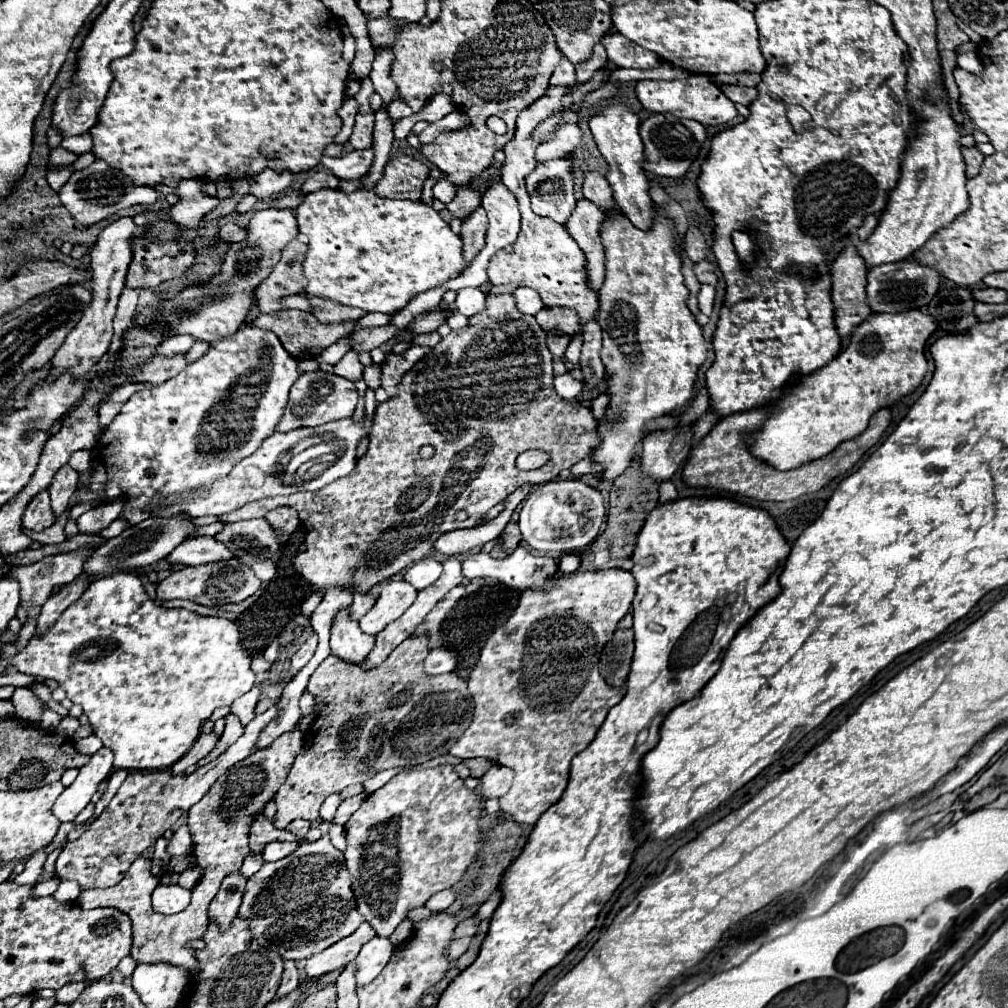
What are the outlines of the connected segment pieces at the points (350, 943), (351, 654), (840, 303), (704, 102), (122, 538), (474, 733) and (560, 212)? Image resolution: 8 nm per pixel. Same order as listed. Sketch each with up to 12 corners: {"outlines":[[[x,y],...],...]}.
{"outlines":[[[363,923],[353,935],[309,957],[305,983],[343,969],[373,937]],[[341,609],[331,625],[331,651],[363,665],[375,637]],[[855,245],[830,266],[841,337],[863,323],[867,265]],[[707,77],[637,81],[651,113],[703,125],[737,117],[733,101]],[[147,519],[85,563],[99,579],[165,559],[193,533],[189,519]],[[625,569],[523,591],[469,677],[455,757],[535,825],[625,697],[597,671]],[[571,159],[525,179],[533,213],[565,223],[575,209]]]}

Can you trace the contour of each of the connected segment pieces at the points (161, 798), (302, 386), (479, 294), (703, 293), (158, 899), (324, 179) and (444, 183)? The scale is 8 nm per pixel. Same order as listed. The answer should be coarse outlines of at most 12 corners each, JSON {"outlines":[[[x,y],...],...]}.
{"outlines":[[[277,705],[193,773],[133,771],[57,875],[113,887],[209,787],[249,757]],[[301,373],[277,431],[351,417],[353,381]],[[461,289],[457,311],[471,317],[485,309],[481,289]],[[703,285],[699,291],[701,313],[711,315],[715,287]],[[157,885],[153,909],[165,915],[186,909],[191,891],[181,885]],[[313,173],[301,185],[299,193],[335,189],[331,173]],[[445,177],[433,185],[433,197],[441,203],[453,199],[455,189]]]}

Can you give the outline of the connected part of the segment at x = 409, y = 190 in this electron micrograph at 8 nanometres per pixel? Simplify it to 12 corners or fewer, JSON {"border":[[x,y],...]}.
{"border":[[393,157],[375,195],[419,201],[429,165]]}

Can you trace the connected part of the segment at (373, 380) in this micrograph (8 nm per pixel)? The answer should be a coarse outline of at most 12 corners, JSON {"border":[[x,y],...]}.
{"border":[[369,365],[363,381],[367,389],[377,389],[381,383],[381,365]]}

